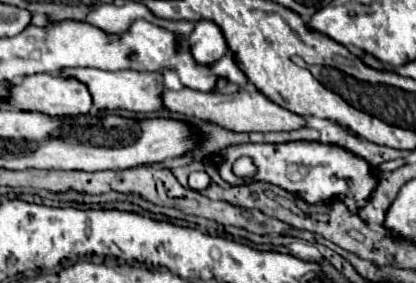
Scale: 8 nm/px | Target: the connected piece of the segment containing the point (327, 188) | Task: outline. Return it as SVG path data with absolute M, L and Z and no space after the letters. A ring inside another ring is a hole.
M287 141L287 143L243 143L243 145L231 145L227 149L221 149L219 153L209 153L201 157L203 165L213 167L223 181L229 185L239 185L235 173L231 171L231 165L239 157L251 157L257 165L257 175L253 181L247 183L259 183L265 181L269 185L277 185L283 191L293 193L301 201L309 205L329 205L337 195L347 195L353 199L355 207L361 209L367 205L371 193L379 185L379 171L365 159L353 155L351 151L339 147L339 145L329 145L329 143L319 143L319 141ZM215 157L221 157L223 163L217 163Z

